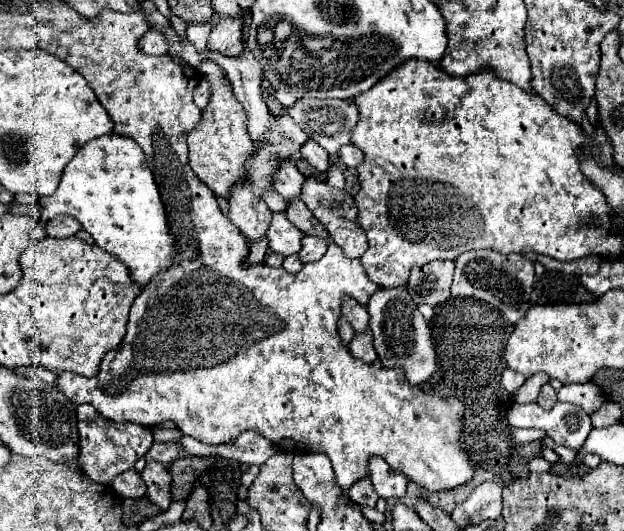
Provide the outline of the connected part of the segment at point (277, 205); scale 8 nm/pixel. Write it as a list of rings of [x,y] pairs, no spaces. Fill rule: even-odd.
[[[276,190],[264,192],[264,200],[268,202],[268,208],[270,208],[272,212],[284,212],[284,208],[286,208],[286,200],[284,200]]]

